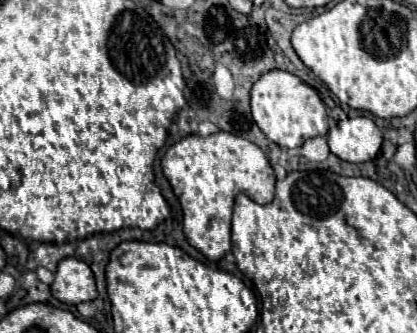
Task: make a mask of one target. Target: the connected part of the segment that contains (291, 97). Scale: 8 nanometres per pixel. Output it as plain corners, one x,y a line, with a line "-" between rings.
271,70
263,74
251,88
251,112
253,120
261,128
261,132
281,148
297,148
307,138
325,136
329,130
329,116
325,112
325,104
319,98
319,94
305,96
305,88
299,80
289,80
279,88
279,78
297,78
291,72
285,70

